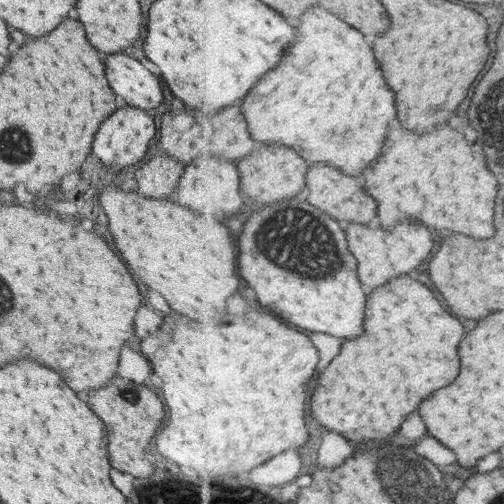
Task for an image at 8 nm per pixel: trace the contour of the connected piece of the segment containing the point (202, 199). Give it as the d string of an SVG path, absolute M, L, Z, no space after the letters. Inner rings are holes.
M204 158L204 160L196 160L190 166L186 166L184 176L180 178L178 184L178 204L200 210L200 212L216 212L216 214L238 214L246 200L242 196L242 176L236 164L230 164L226 160L226 166L222 166L224 160L216 160L216 158ZM222 178L230 178L226 182L214 182L214 180L222 180Z

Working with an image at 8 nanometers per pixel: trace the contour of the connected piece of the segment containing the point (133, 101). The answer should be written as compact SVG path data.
M115 52L108 56L106 76L114 94L120 96L129 106L152 112L164 100L158 78L124 52Z

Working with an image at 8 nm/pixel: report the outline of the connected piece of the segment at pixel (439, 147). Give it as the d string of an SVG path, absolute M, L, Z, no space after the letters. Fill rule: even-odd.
M404 128L402 134L390 134L386 154L382 154L382 158L373 165L380 174L374 174L374 184L370 184L370 167L363 172L364 176L368 176L370 194L380 202L384 228L392 230L406 218L418 218L418 222L430 222L434 230L470 232L474 238L492 238L496 234L494 218L500 184L488 170L482 150L478 150L478 146L458 146L470 144L460 130L442 128L430 136L412 136L408 132L410 130ZM430 138L438 138L438 142L434 140L434 144L430 144Z

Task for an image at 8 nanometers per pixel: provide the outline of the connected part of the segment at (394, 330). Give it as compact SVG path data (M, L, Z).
M402 276L396 282L378 288L370 296L366 334L346 342L340 358L336 358L326 374L320 376L314 396L314 416L318 416L324 426L344 434L356 444L366 442L366 438L368 442L390 440L426 398L456 382L462 370L458 348L466 338L466 332L466 326L444 308L434 290L412 276Z

